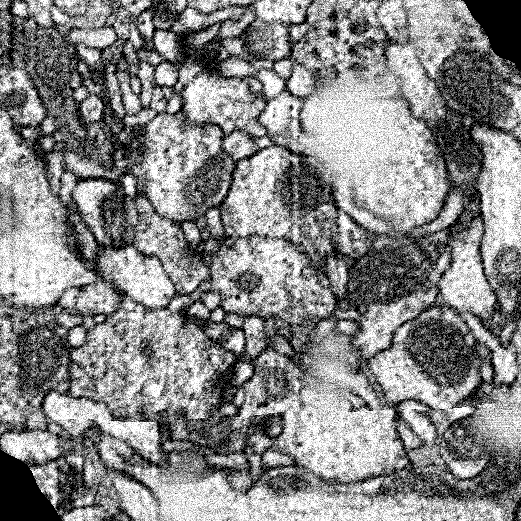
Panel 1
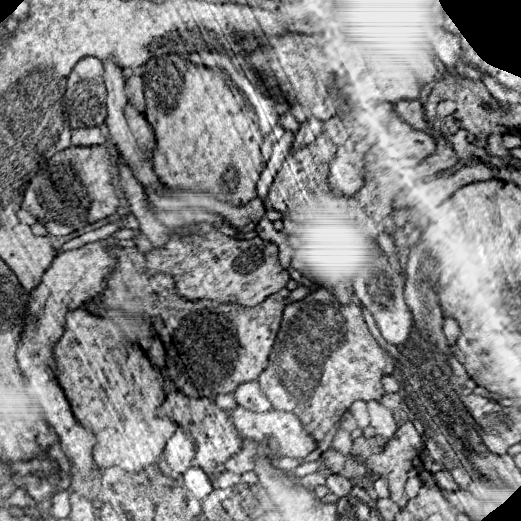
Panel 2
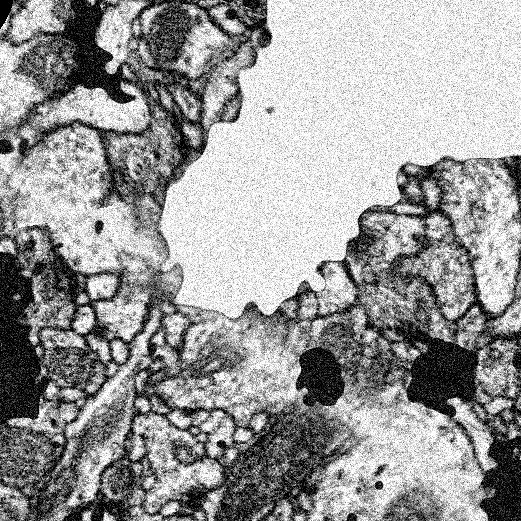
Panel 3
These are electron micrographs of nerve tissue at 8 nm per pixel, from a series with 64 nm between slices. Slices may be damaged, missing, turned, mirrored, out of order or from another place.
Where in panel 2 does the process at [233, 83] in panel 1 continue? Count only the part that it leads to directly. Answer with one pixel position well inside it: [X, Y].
[293, 443]

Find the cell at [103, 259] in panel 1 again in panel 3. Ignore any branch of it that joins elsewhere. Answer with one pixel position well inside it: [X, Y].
[337, 289]

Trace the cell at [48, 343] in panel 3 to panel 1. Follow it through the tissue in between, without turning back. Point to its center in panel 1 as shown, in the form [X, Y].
[261, 39]

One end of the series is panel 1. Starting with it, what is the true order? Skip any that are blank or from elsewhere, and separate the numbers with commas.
1, 2, 3

